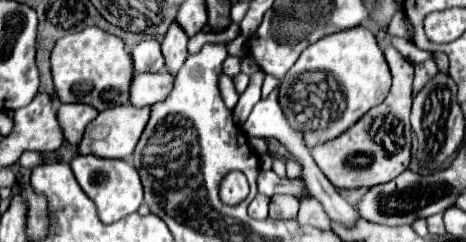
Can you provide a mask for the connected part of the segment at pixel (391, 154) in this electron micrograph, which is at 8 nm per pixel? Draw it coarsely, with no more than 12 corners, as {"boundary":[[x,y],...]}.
{"boundary":[[392,44],[386,100],[312,148],[338,188],[370,188],[412,160],[414,66]]}

